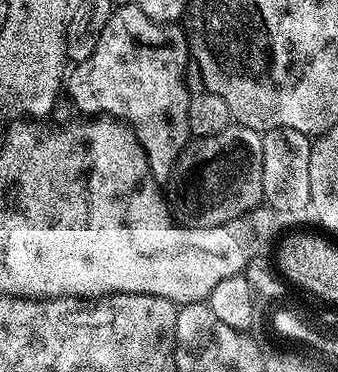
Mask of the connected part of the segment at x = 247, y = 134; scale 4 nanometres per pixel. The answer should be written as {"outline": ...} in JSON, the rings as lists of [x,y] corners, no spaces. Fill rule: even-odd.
{"outline":[[[230,125],[220,133],[189,138],[172,167],[172,192],[166,195],[173,216],[185,227],[213,227],[261,206],[264,194],[260,136],[261,132],[249,127]]]}

